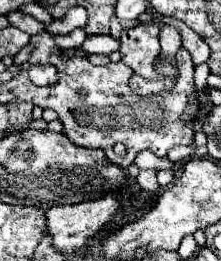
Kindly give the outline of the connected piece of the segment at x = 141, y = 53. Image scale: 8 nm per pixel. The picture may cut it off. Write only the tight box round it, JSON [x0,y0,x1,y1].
[121,23,175,95]

